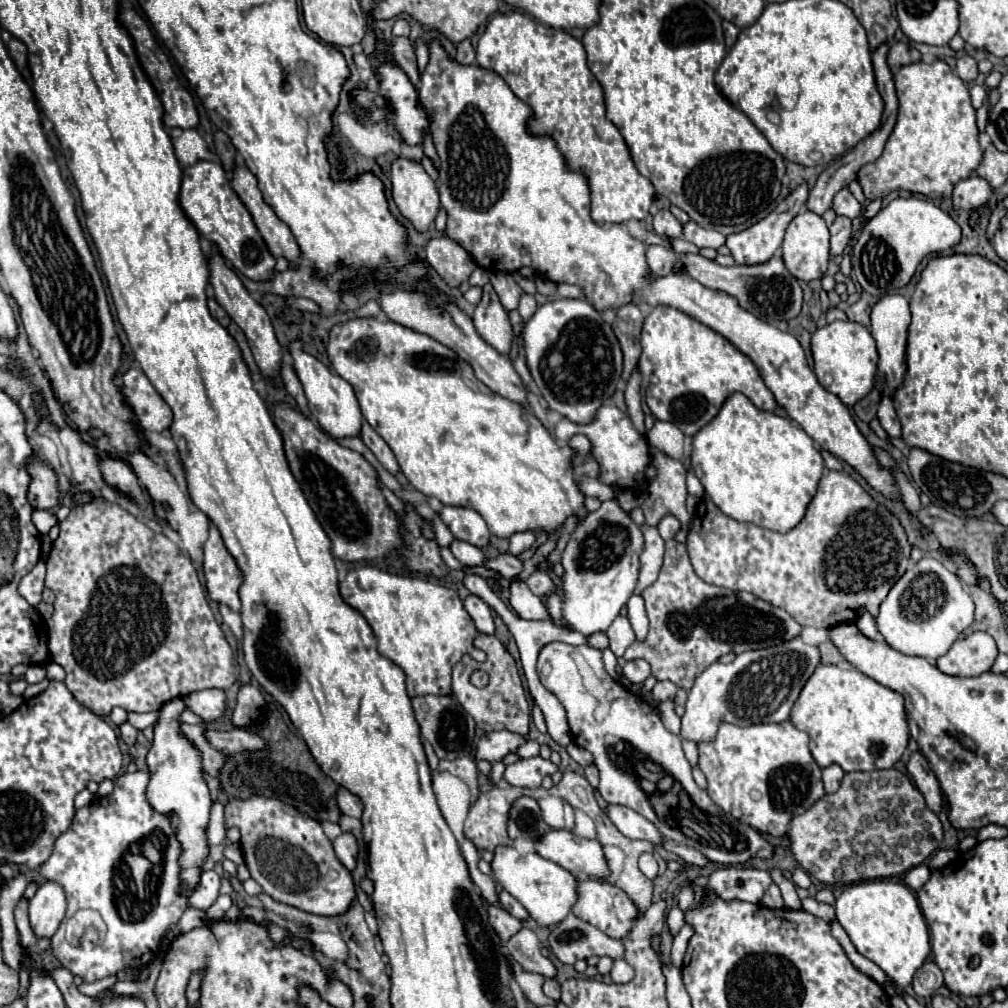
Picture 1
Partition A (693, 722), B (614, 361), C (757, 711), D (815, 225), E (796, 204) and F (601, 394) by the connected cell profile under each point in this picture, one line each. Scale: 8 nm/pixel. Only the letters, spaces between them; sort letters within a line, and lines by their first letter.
A C
B F
D
E

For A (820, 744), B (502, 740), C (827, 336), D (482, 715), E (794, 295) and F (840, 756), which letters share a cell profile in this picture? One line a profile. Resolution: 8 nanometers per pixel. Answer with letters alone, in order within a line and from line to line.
A F
B
C
D
E

